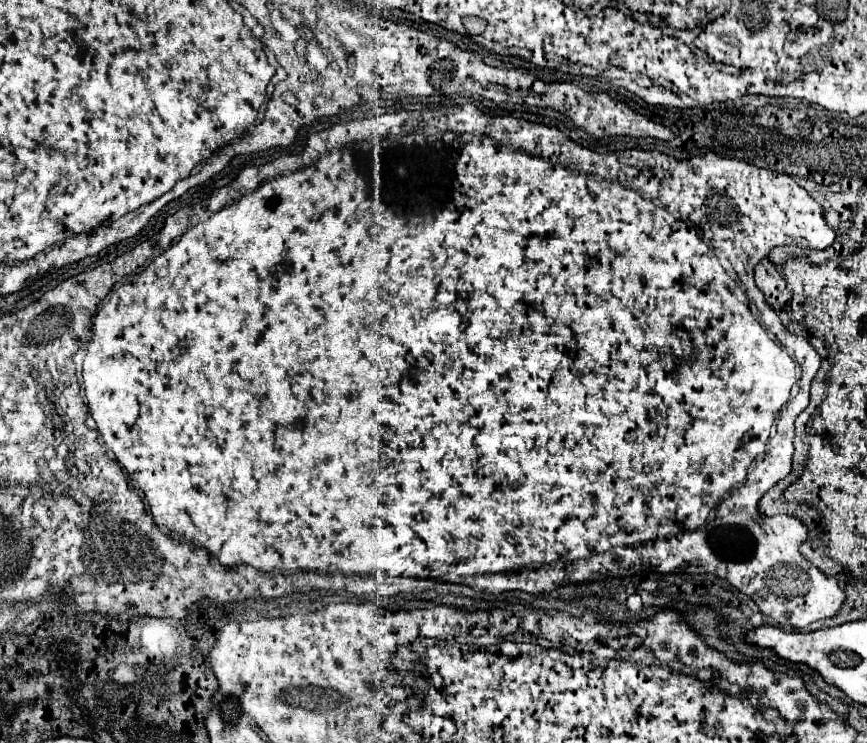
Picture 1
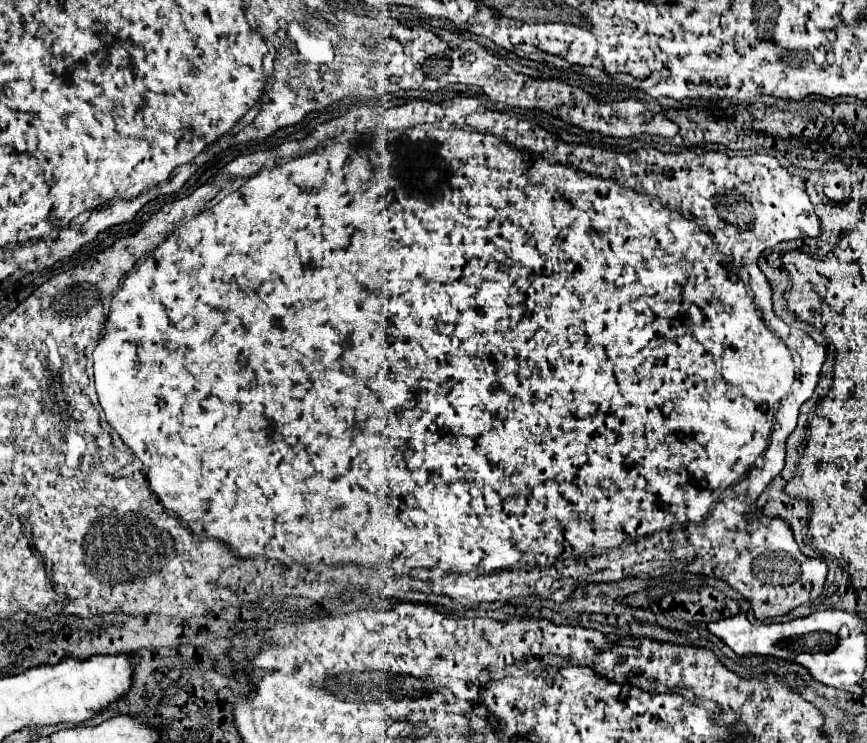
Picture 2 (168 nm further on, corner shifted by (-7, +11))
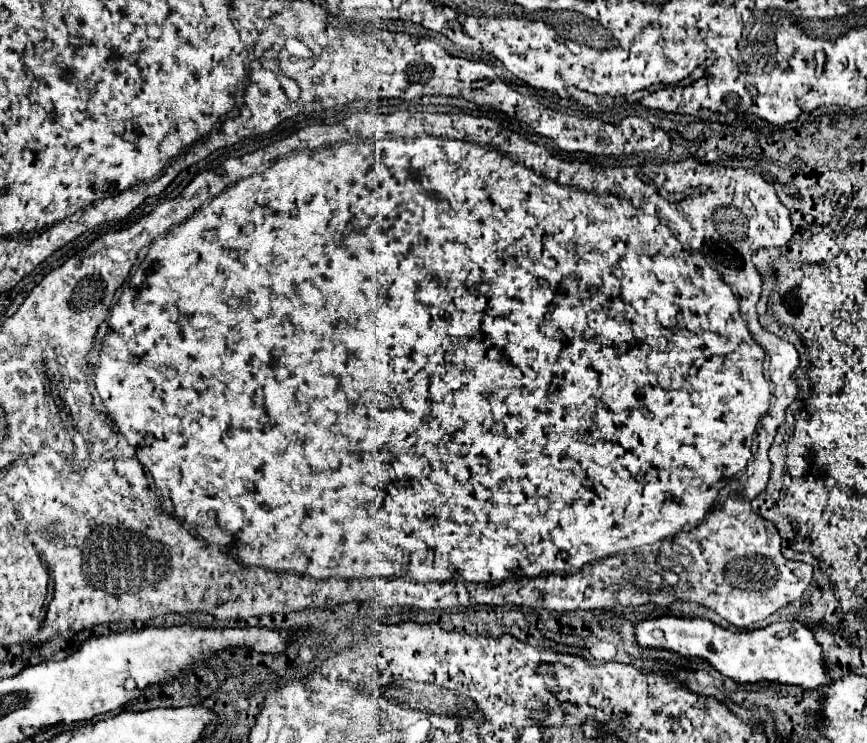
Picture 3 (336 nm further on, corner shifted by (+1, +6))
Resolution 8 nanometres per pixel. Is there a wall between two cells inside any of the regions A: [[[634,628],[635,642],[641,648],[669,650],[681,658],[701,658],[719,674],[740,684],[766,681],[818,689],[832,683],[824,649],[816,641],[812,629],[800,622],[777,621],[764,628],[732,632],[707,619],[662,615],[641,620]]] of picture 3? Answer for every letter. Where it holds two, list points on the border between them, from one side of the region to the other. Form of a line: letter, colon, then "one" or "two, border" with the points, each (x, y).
A: one

